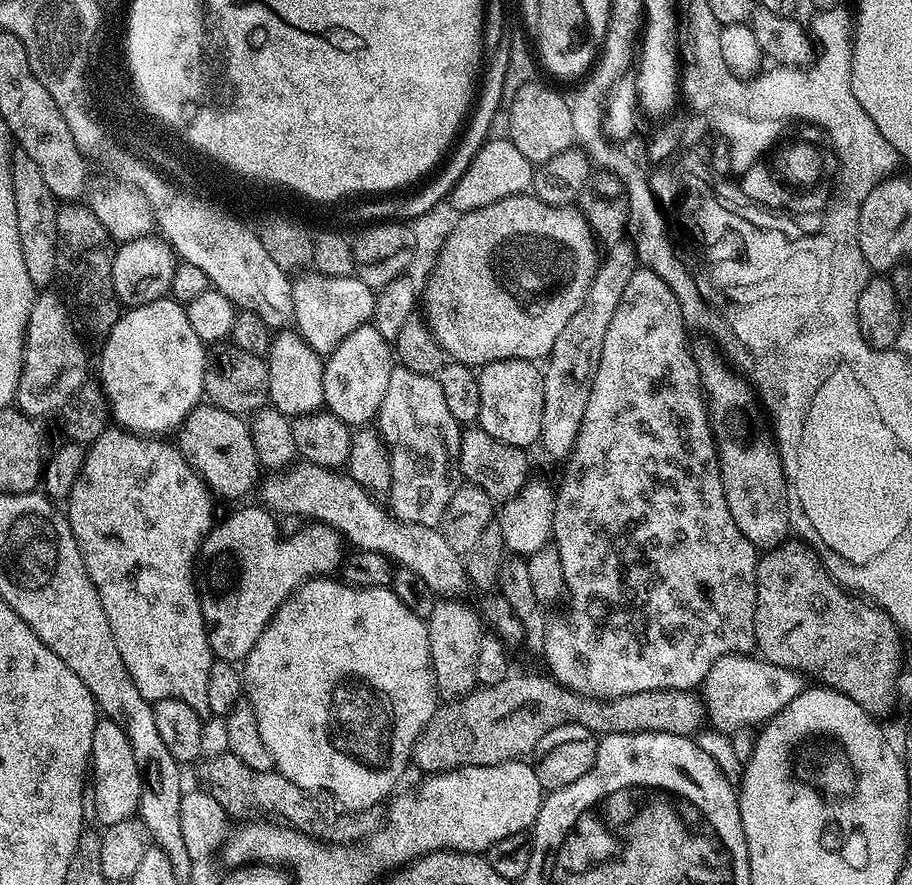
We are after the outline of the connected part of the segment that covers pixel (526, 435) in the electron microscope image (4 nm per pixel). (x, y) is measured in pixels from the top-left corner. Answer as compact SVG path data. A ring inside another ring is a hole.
M499 360L479 369L478 395L482 397L479 427L498 442L523 450L530 449L540 438L542 430L541 369L530 360Z

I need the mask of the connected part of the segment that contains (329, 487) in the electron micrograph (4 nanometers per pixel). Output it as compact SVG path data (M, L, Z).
M300 462L287 470L273 471L269 476L272 477L268 481L266 481L267 479L263 481L263 484L265 483L263 507L276 514L297 518L309 516L307 518L309 521L330 525L334 531L344 537L351 547L353 544L356 550L377 552L387 560L395 562L400 568L418 574L418 578L422 578L422 582L426 582L426 586L430 586L430 590L434 590L437 598L460 598L465 595L464 588L467 589L469 583L468 575L464 569L464 556L450 547L450 542L446 542L439 527L427 528L417 524L407 524L404 520L396 519L385 505L384 508L380 505L383 503L379 499L373 498L365 488L358 486L358 482L354 482L351 476L340 470Z

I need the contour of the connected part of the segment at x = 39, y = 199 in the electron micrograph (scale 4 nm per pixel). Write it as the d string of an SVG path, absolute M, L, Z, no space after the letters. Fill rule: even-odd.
M17 151L12 159L12 193L18 214L18 234L22 246L22 260L26 262L26 274L37 289L44 290L55 276L58 276L58 197L46 186L38 162L25 152Z

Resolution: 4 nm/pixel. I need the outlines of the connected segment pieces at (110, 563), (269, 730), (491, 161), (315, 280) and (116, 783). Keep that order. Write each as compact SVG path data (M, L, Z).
M112 426L87 449L82 469L82 478L72 487L66 501L68 524L72 528L74 538L80 544L80 553L88 571L90 582L98 590L98 598L102 602L102 610L106 610L106 622L110 622L114 634L114 646L118 646L118 654L122 654L122 662L134 682L138 686L138 694L149 702L174 698L186 702L201 718L209 715L210 701L206 694L206 678L213 662L212 647L208 641L206 612L202 607L202 596L196 593L196 580L192 577L192 567L196 564L196 555L201 555L204 542L214 527L212 521L213 493L210 491L200 473L192 468L180 453L175 443L167 444L167 439L153 438L148 434L137 434L119 426Z
M336 578L307 580L282 602L282 606L272 615L266 630L262 630L254 650L250 650L250 654L242 661L242 688L246 699L254 706L254 714L258 718L258 734L262 734L266 750L270 750L275 771L290 778L294 786L309 794L329 792L341 804L341 809L361 812L383 805L397 791L396 783L403 778L408 764L410 768L416 740L424 733L424 727L437 710L438 693L436 679L432 673L428 625L425 620L414 614L405 601L398 599L391 588L355 588L343 579L332 579Z
M502 136L496 140L489 139L480 148L467 170L457 177L448 204L457 211L456 213L463 214L484 209L502 198L523 195L531 189L534 172L533 164L524 154L519 153L511 140Z
M308 270L297 276L300 277L292 280L294 328L316 352L327 354L334 351L342 338L354 334L354 330L371 321L377 293L354 274L346 278L330 278Z
M97 719L90 761L90 799L94 802L96 820L107 826L133 819L137 815L143 789L138 762L134 762L134 750L130 750L130 738L113 720Z

